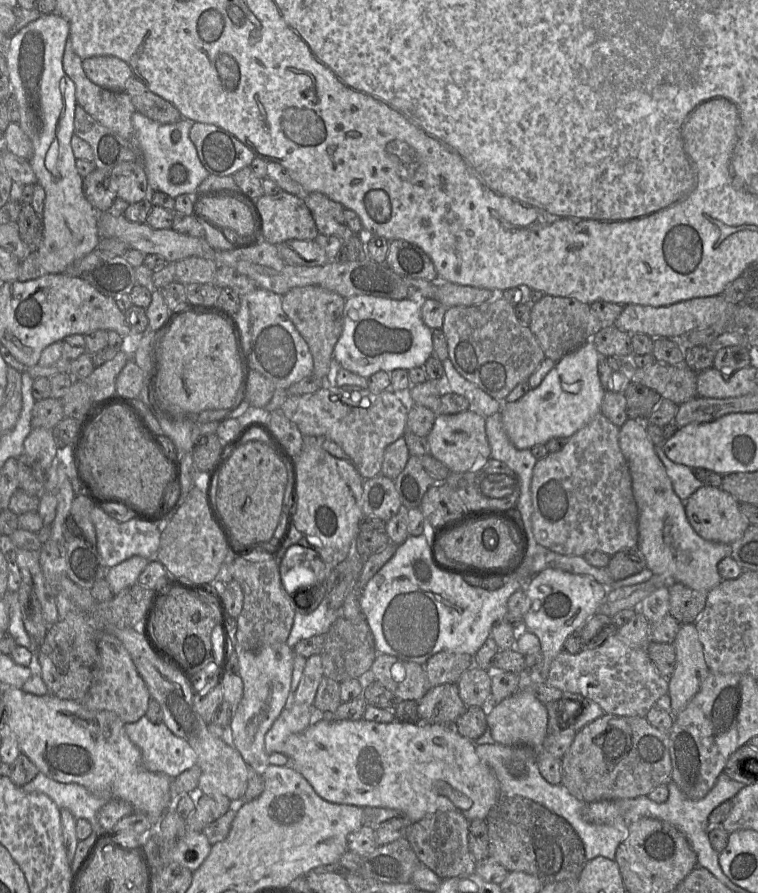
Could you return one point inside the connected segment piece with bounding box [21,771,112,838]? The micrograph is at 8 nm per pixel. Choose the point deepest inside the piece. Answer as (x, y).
(78, 800)

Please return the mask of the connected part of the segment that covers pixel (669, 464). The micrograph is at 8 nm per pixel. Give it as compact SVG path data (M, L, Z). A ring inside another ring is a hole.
M656 445L655 452L665 466L673 489L680 500L685 502L698 488L704 485L693 475L692 468L671 461L663 451L662 445Z

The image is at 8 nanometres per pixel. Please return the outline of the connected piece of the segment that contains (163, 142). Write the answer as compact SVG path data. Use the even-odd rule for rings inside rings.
M138 111L133 113L132 125L135 144L140 152L140 161L147 175L150 192L164 192L174 199L182 194L195 196L199 185L210 175L199 160L195 145L189 137L190 129L194 123L193 120L182 119L172 124L161 124ZM176 163L182 164L187 169L187 179L180 184L173 184L169 180L169 170Z

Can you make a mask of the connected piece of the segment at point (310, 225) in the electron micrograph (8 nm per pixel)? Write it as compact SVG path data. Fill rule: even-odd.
M281 191L257 198L263 219L264 240L280 244L289 240L315 240L319 234L305 199Z

